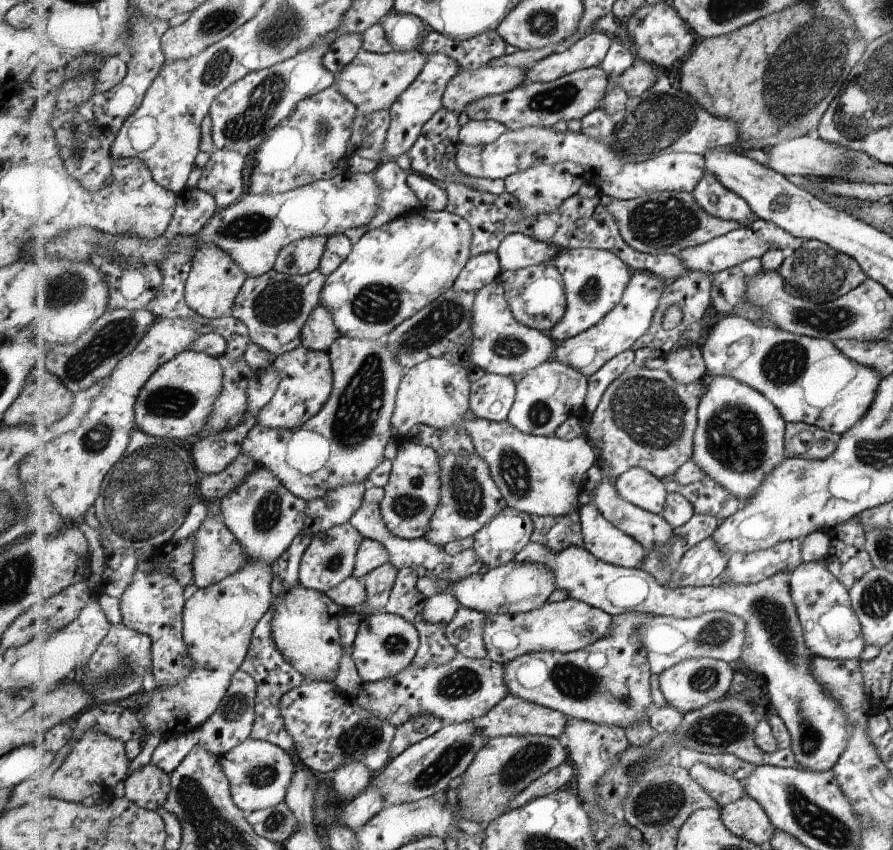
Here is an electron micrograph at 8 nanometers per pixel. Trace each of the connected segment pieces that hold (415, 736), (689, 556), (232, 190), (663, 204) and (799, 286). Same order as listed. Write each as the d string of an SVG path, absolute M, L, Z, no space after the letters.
M422 714L405 722L397 728L394 741L391 742L391 758L401 756L410 746L433 736L444 727L445 723L433 714Z
M713 536L693 546L673 572L670 586L704 587L715 585L717 579L730 564L732 555L715 542Z
M216 149L203 169L198 187L210 192L220 209L239 201L245 192L245 155L228 149Z
M655 191L631 200L614 198L609 203L608 212L617 218L621 234L629 246L653 256L667 253L679 256L684 250L703 246L743 226L734 220L711 216L695 193L687 191Z
M815 239L805 241L799 250L789 252L779 272L785 277L787 290L791 291L791 294L811 299L818 304L828 303L845 296L869 277L852 256Z

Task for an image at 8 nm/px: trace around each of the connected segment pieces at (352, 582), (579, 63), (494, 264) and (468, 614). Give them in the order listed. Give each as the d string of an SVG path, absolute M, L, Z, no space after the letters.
M351 575L347 580L341 582L339 586L327 590L326 593L329 598L333 599L333 602L343 607L346 612L366 616L363 612L367 603L367 589L364 579L361 580Z
M593 30L562 53L553 53L527 70L529 81L547 83L575 71L601 67L611 48L613 37Z
M488 252L481 256L472 256L454 284L455 292L478 292L484 286L499 279L504 271L498 253Z
M461 606L455 618L447 625L449 642L468 657L482 659L488 656L485 628L487 613Z

